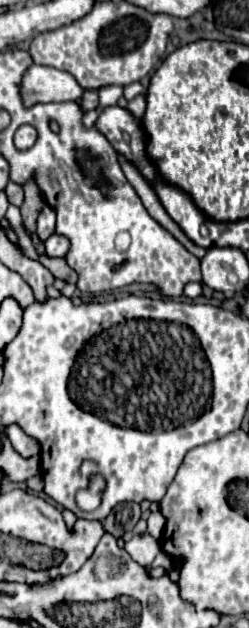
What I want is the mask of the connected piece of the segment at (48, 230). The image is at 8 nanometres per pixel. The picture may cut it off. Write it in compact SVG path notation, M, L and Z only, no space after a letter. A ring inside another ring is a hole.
M44 206L36 222L36 236L44 242L54 234L54 228L56 228L56 212L50 206Z

